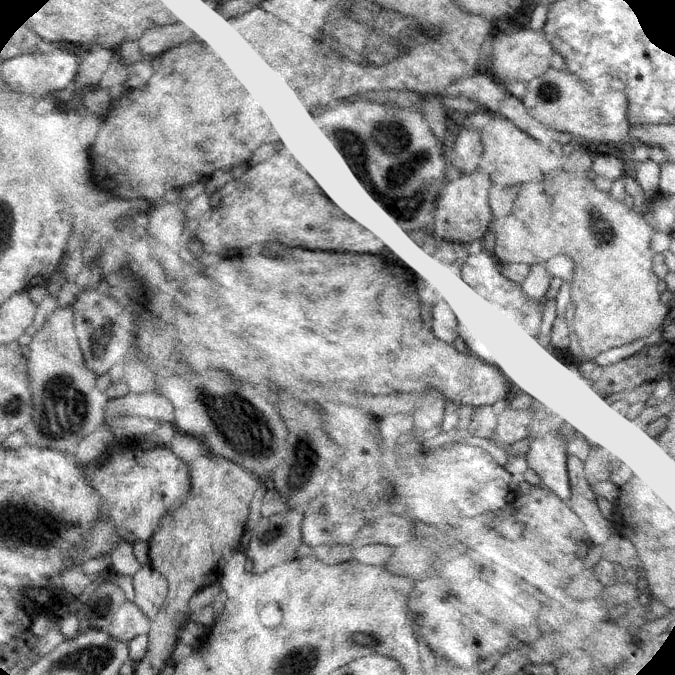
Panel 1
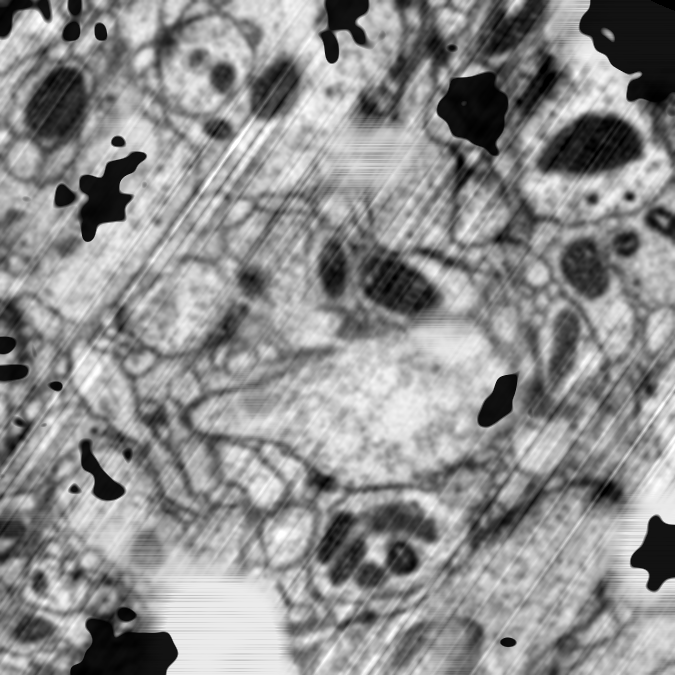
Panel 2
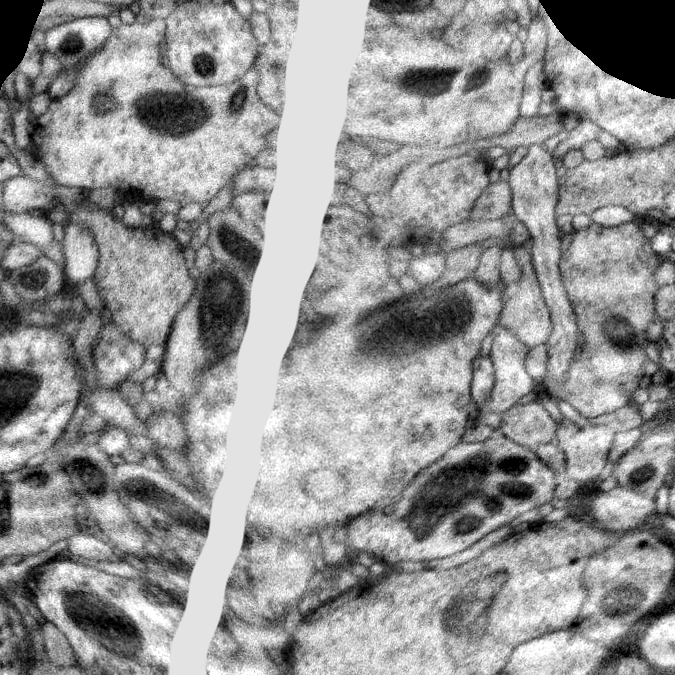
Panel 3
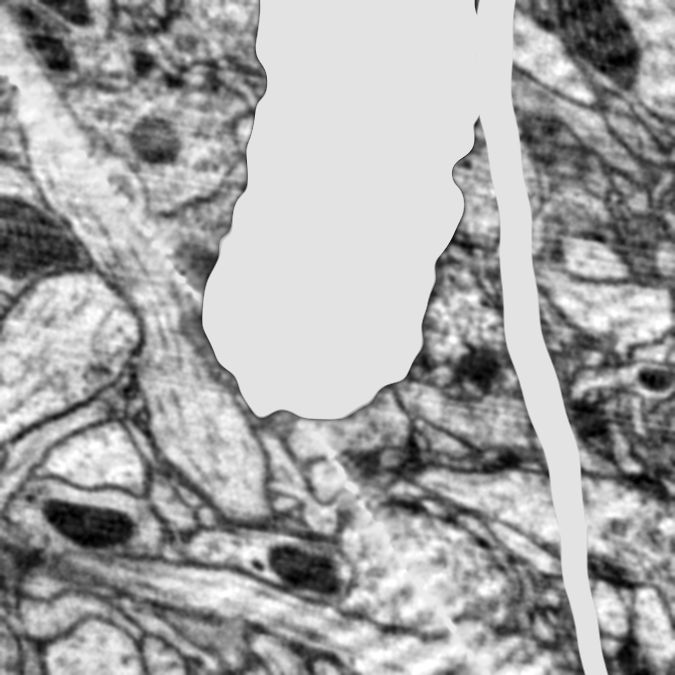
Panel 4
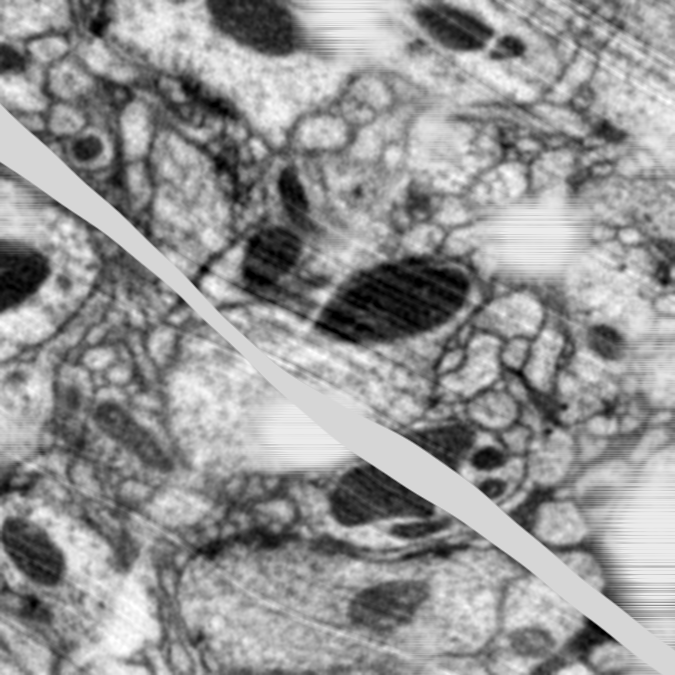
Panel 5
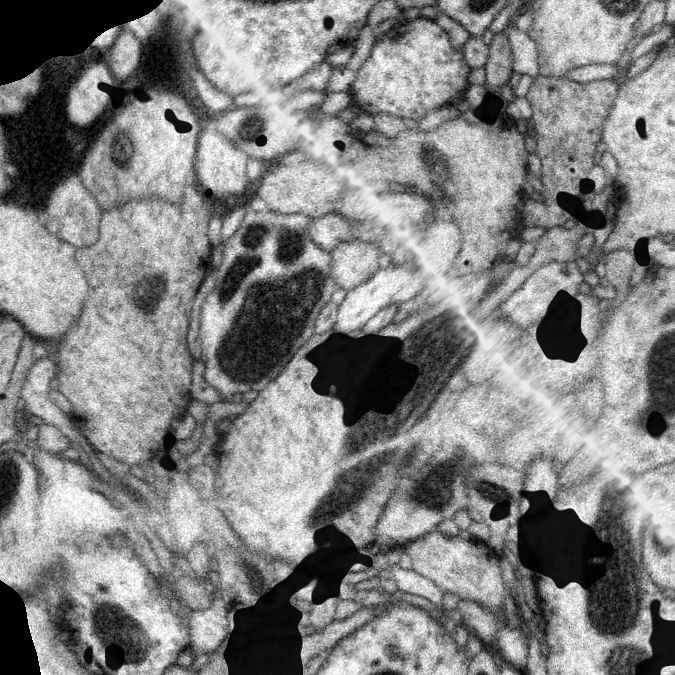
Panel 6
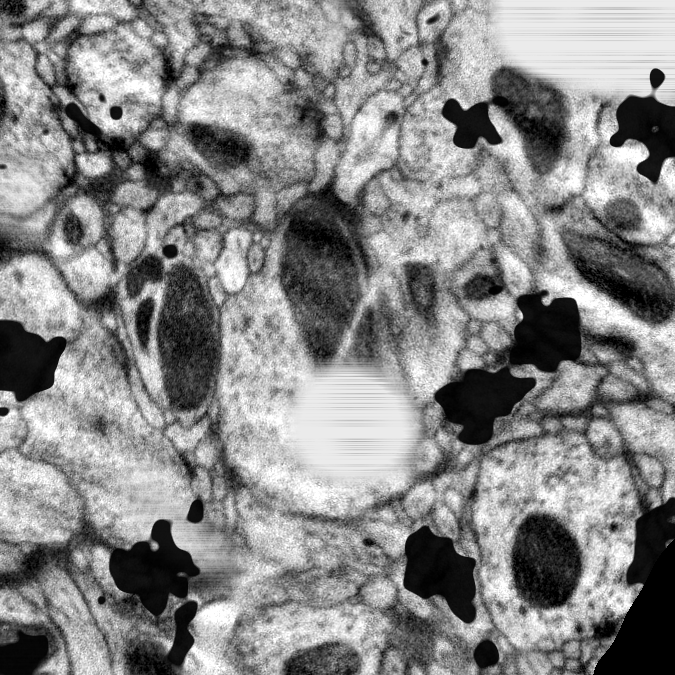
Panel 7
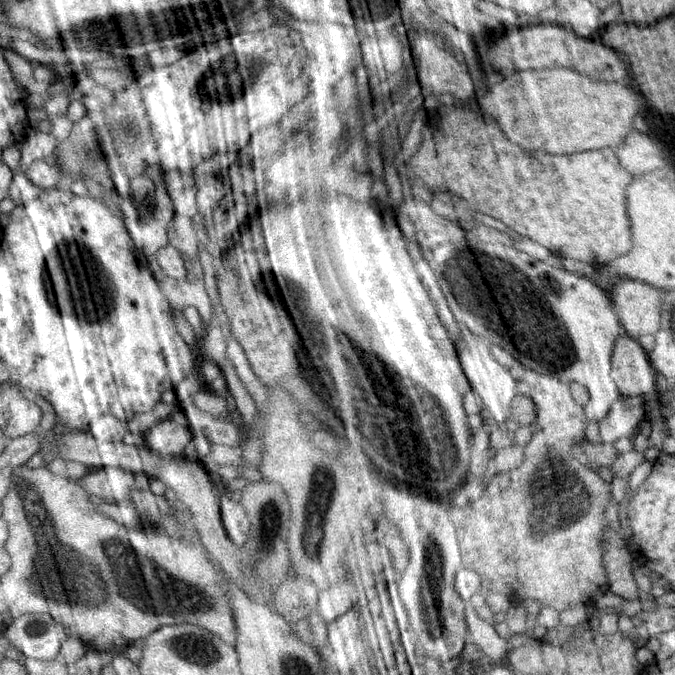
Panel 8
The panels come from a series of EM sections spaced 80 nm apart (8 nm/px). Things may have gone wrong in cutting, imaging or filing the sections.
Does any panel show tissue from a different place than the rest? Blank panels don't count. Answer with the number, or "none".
4

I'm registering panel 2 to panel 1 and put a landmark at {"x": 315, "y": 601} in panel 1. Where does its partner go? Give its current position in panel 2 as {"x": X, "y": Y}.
{"x": 272, "y": 153}

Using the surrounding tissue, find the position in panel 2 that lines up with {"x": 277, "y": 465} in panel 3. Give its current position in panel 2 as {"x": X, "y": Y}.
{"x": 479, "y": 382}

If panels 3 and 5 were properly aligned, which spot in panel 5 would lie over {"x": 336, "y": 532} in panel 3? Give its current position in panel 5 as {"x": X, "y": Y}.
{"x": 265, "y": 475}

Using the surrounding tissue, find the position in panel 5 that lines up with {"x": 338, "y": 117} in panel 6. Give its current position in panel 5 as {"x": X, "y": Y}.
{"x": 620, "y": 418}

